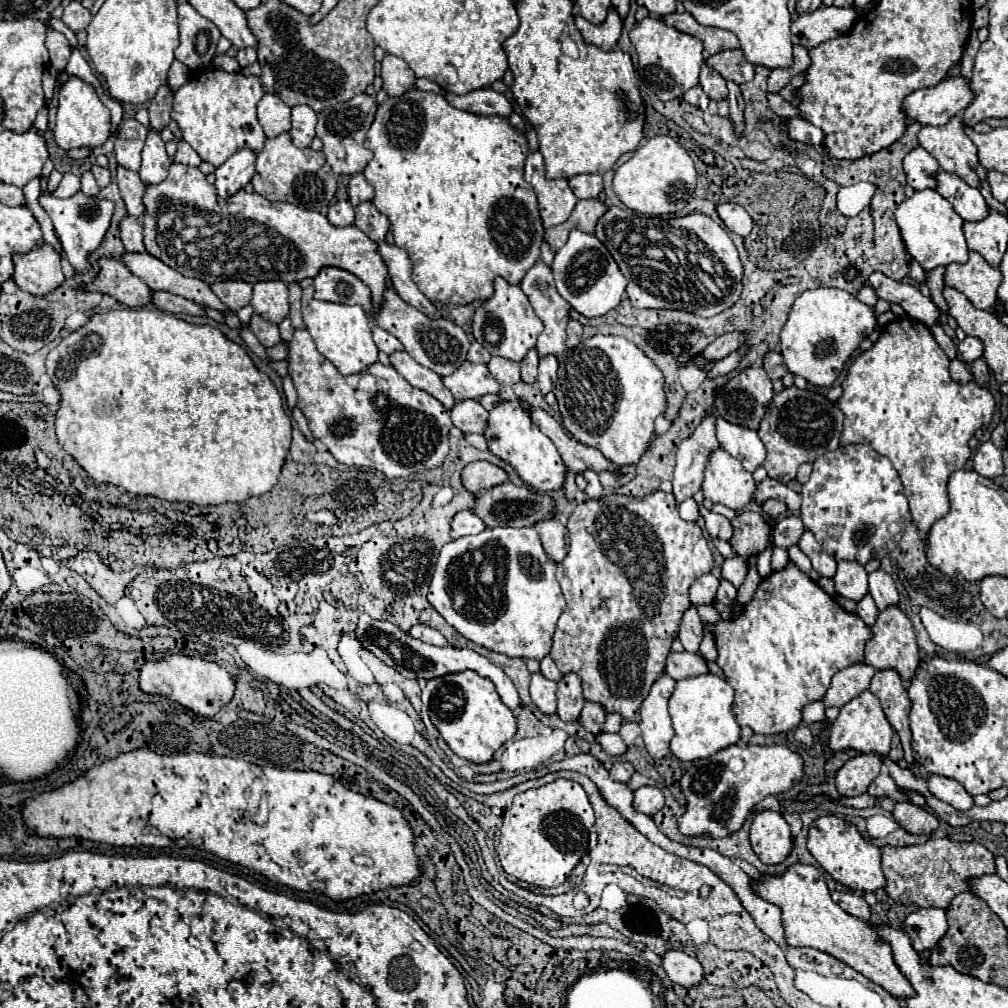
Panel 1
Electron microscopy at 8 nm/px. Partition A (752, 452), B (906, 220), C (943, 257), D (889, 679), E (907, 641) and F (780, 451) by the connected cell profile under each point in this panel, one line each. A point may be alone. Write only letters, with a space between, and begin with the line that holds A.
A
B C
D
E
F

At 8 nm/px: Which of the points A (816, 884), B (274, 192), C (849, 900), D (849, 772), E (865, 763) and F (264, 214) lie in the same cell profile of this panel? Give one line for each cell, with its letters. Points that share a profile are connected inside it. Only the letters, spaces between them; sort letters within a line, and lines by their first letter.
A
B
C
D E
F

